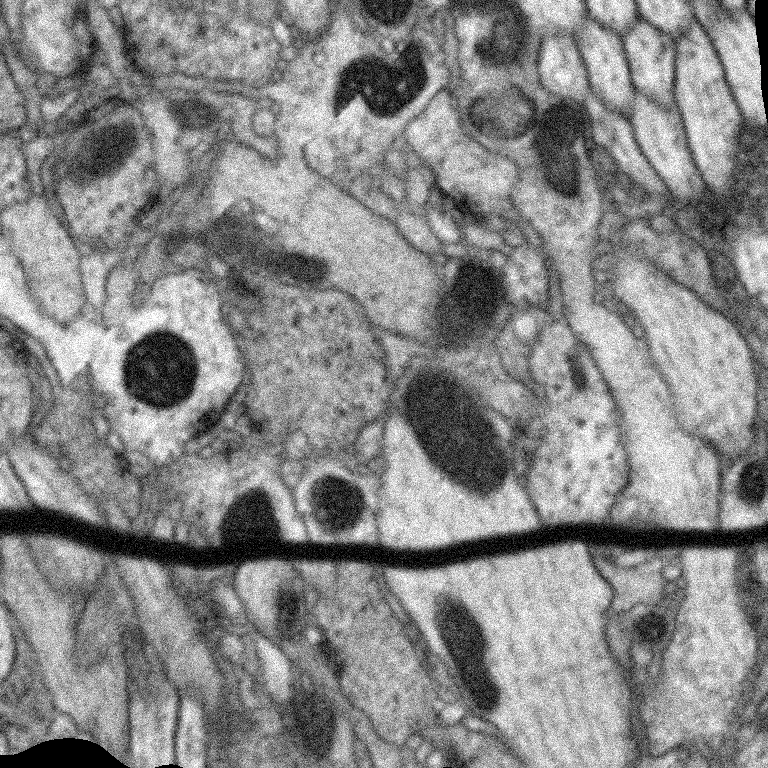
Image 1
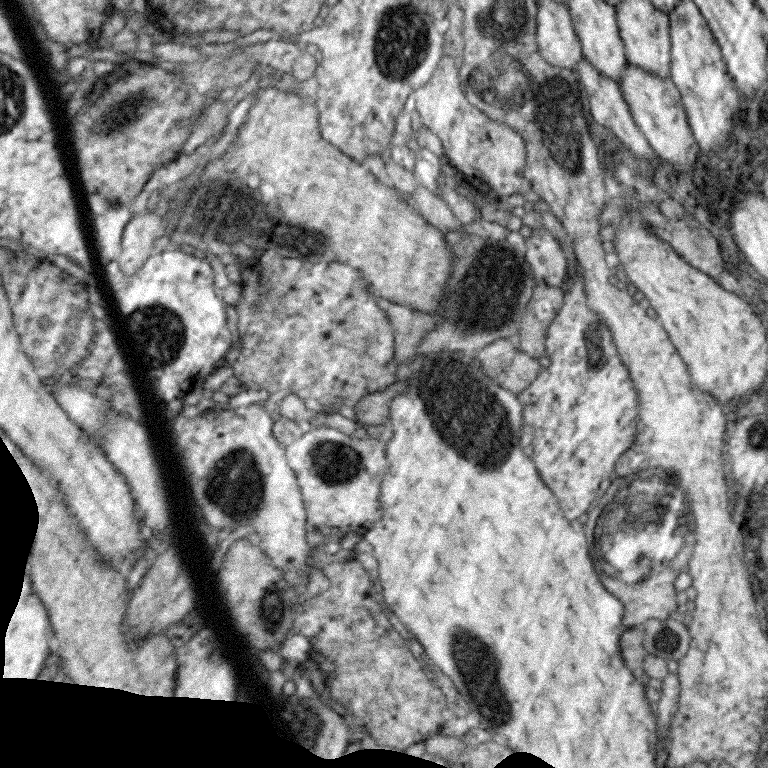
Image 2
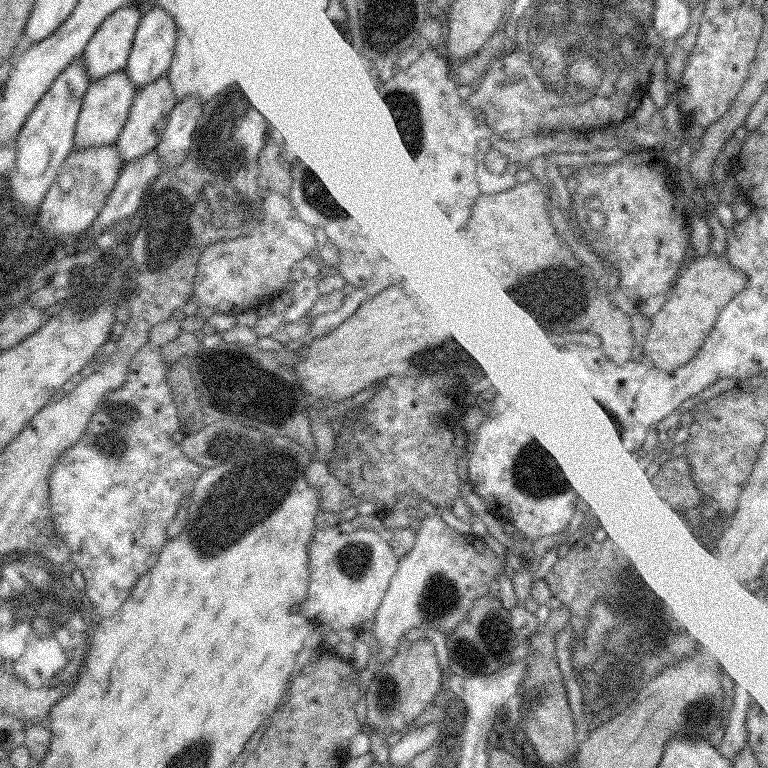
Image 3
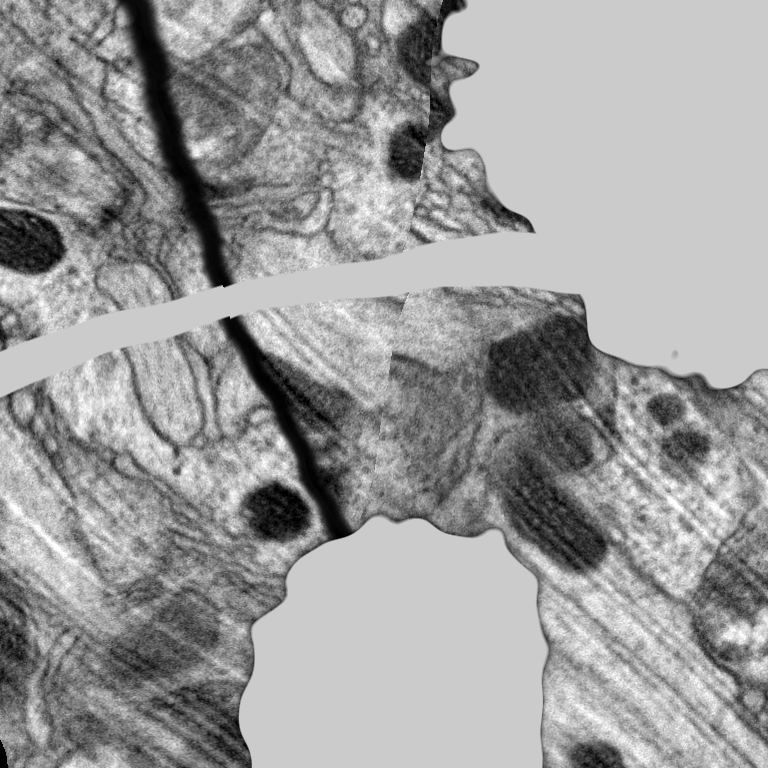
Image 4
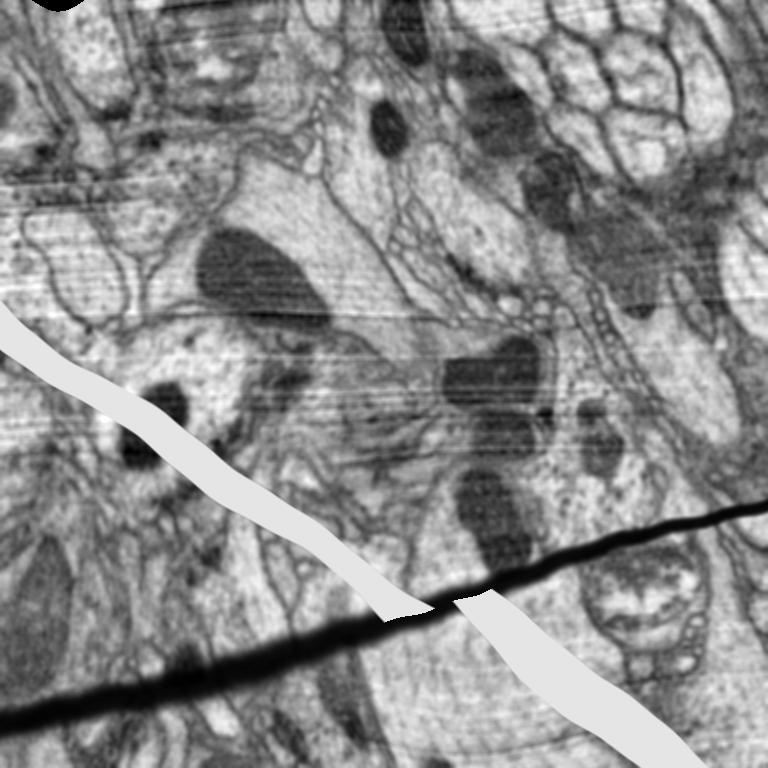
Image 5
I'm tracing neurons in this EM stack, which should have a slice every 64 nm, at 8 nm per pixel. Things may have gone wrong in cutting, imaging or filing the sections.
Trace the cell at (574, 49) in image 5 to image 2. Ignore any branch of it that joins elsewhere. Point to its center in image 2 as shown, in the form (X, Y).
(596, 22)

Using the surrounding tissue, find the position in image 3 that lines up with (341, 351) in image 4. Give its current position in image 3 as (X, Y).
(424, 316)

